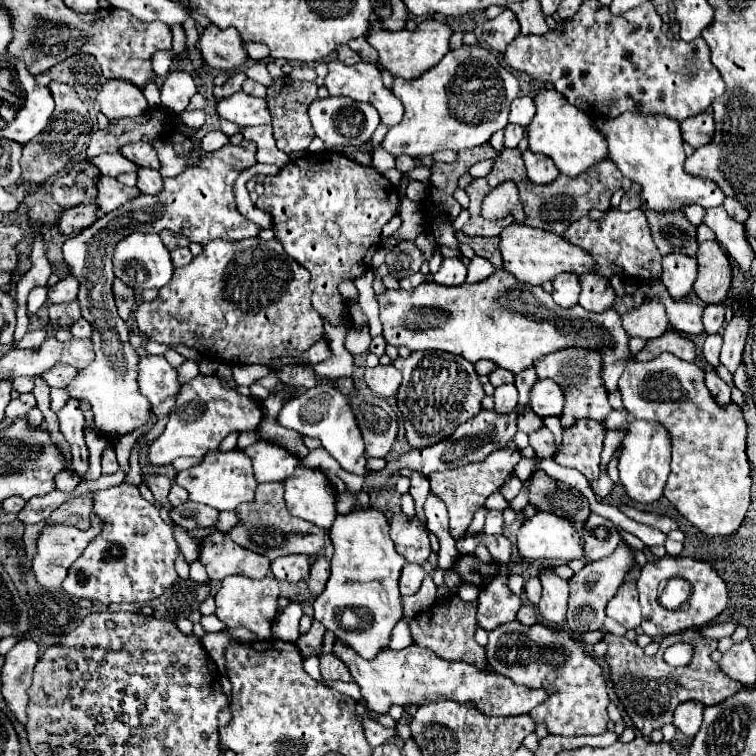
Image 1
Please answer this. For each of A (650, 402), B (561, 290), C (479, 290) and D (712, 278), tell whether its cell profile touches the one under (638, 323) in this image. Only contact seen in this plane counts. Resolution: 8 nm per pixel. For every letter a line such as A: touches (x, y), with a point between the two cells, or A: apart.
A: apart
B: apart
C: touches (623, 328)
D: apart

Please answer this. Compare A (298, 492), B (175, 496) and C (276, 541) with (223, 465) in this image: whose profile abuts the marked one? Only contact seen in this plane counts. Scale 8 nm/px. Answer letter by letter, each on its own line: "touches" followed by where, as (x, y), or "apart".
A: apart
B: touches (183, 488)
C: touches (248, 501)

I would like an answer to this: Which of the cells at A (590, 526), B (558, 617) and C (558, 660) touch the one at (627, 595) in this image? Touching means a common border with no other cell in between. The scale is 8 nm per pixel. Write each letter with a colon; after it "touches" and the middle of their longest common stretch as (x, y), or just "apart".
A: apart
B: apart
C: apart

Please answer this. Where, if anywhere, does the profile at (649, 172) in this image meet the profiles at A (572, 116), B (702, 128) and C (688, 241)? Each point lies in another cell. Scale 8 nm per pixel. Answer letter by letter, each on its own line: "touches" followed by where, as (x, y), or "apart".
A: touches (604, 135)
B: touches (680, 133)
C: touches (663, 212)

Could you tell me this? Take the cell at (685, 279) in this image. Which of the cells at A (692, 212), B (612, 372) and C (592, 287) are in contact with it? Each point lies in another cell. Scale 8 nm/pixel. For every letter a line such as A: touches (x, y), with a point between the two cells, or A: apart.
A: apart
B: apart
C: apart

